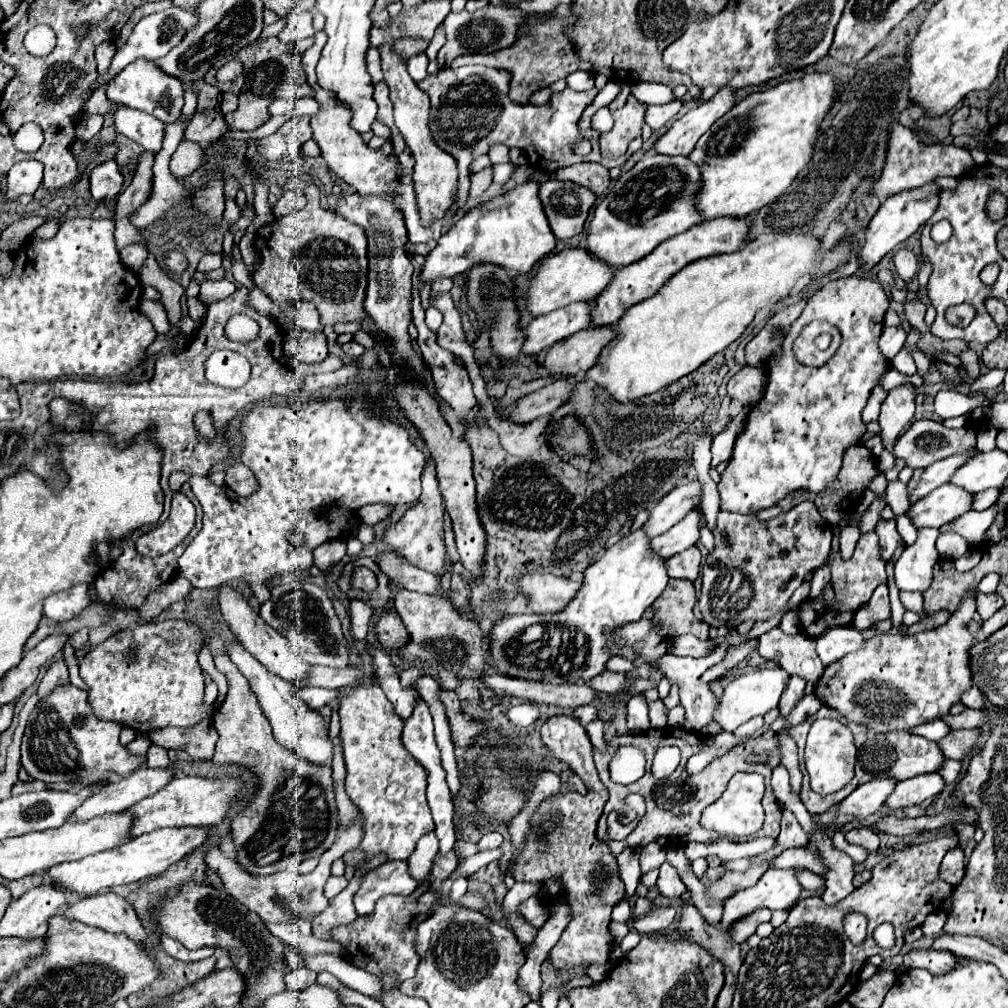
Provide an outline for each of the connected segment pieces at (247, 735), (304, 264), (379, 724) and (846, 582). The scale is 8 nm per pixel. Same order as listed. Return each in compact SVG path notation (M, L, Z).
M227 654L215 656L215 666L227 676L229 692L227 700L213 714L213 726L219 734L213 762L217 766L235 764L251 770L259 786L249 806L231 820L237 862L255 876L269 876L295 868L307 858L307 852L315 852L317 846L323 846L325 832L335 830L337 806L331 768L315 768L309 760L295 756L291 748L283 748L273 738L267 716L249 692L245 676Z
M293 174L283 190L303 192L307 204L257 230L255 250L261 254L261 264L251 274L251 280L277 304L313 302L323 326L359 322L365 332L371 332L385 344L385 338L363 308L363 296L367 292L367 238L363 228L323 208L319 202L321 190L309 184L301 174Z
M369 682L369 684L359 684L359 688L355 690L347 690L347 704L339 706L339 716L341 716L341 744L347 768L345 790L349 798L355 804L359 804L365 816L365 834L359 848L367 852L365 860L381 852L385 852L391 860L407 860L409 854L415 850L417 840L435 828L431 810L425 800L427 770L405 750L401 742L403 720L395 714L395 708L391 708L391 702L377 684Z
M867 532L859 538L855 552L849 560L843 560L841 554L835 552L829 554L829 558L823 564L827 564L831 572L829 584L823 588L823 592L817 598L807 598L799 606L799 632L813 638L827 632L827 628L851 624L855 612L865 602L869 602L873 590L885 582L885 562L879 558L879 542L875 532Z

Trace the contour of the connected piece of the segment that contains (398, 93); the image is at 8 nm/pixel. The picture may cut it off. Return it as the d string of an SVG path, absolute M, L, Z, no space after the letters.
M387 42L379 48L381 52L381 66L385 72L385 82L389 84L391 90L391 100L395 106L395 126L403 134L407 146L411 148L415 156L415 190L417 190L417 202L419 202L419 214L423 224L431 224L439 216L445 216L445 206L453 204L453 194L455 194L455 184L457 184L457 164L455 158L443 152L433 140L429 132L429 96L417 88L417 84L411 80L407 74L407 64L401 56L395 56L391 52L391 44Z

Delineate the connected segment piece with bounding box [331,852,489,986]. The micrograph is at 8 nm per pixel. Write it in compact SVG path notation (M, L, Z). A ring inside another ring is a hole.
M437 852L433 858L429 878L423 884L419 884L411 896L407 896L407 898L403 898L403 896L383 898L381 910L377 910L373 916L369 916L365 920L357 918L353 924L333 928L331 940L339 942L343 946L343 950L347 952L347 958L353 966L357 966L369 974L375 974L375 976L379 976L379 972L387 972L387 970L395 972L395 976L399 976L399 986L401 986L403 980L415 976L417 966L419 966L419 954L415 952L415 928L417 928L417 924L421 924L423 920L427 920L427 916L433 916L441 906L447 906L447 904L461 906L461 908L465 906L465 908L489 914L487 900L481 894L471 892L471 890L467 890L461 900L451 900L449 896L437 900L437 892L441 890L441 884L453 874L455 866L457 866L455 852L447 852L447 854Z

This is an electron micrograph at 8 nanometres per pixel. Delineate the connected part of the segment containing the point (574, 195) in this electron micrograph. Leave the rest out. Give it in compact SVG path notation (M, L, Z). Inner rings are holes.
M547 180L541 184L539 198L553 234L559 240L567 240L581 234L589 208L597 196L579 184Z

